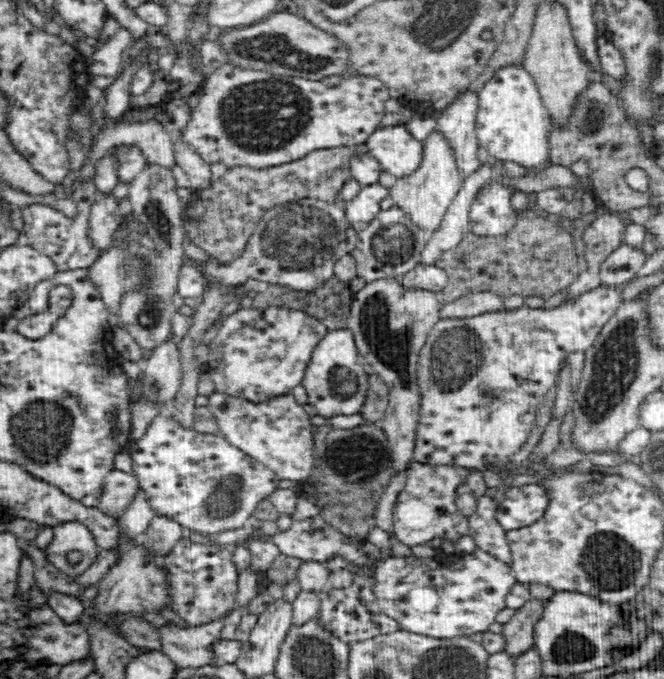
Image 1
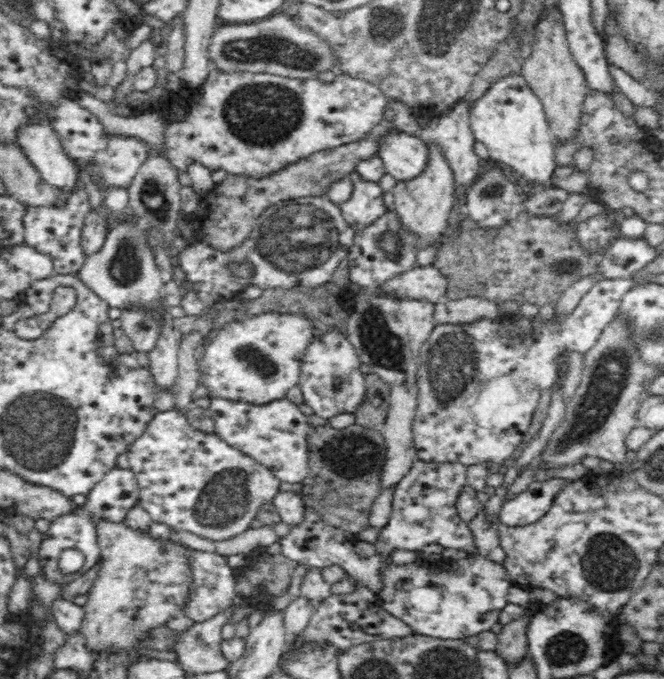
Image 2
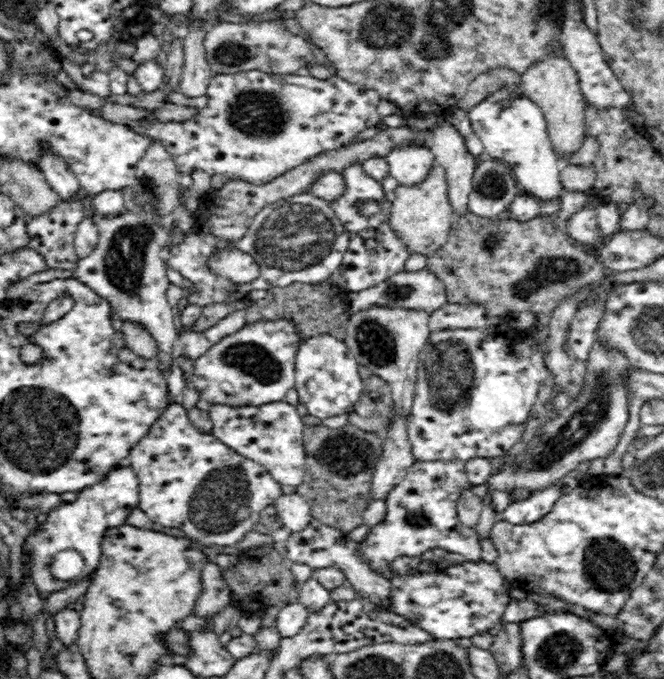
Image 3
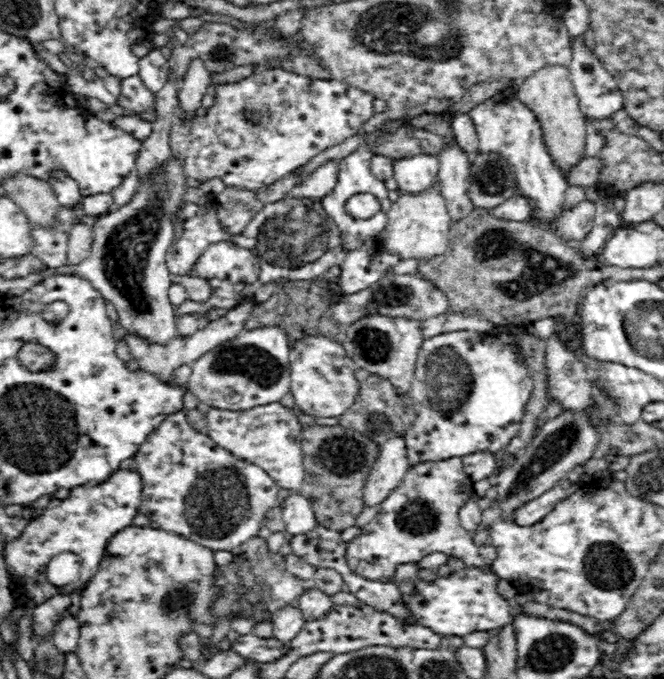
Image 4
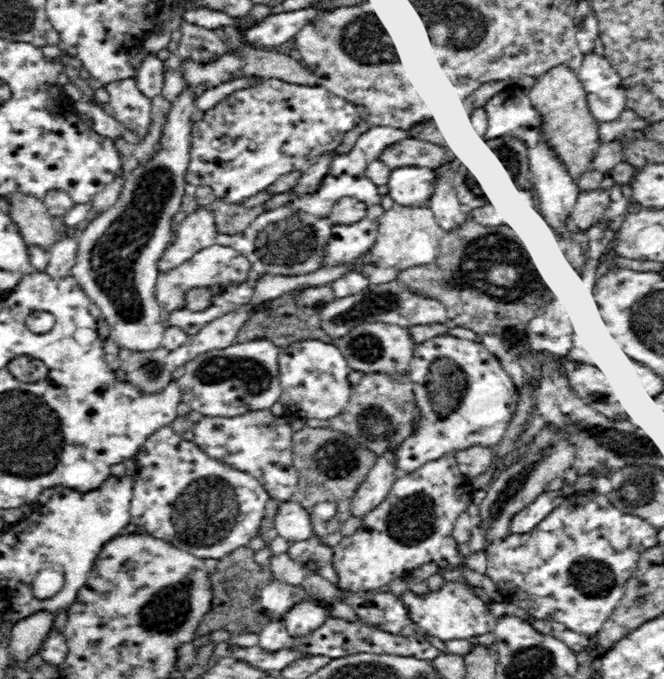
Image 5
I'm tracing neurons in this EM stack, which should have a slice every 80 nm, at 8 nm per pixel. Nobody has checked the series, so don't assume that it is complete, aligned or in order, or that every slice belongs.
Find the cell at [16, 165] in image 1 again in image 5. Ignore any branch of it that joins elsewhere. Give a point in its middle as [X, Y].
[36, 226]

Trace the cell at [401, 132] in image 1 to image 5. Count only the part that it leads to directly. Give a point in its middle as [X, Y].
[411, 186]

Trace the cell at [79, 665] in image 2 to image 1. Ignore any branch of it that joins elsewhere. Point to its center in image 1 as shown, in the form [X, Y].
[5, 635]

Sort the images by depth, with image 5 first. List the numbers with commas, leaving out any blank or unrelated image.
5, 4, 3, 2, 1

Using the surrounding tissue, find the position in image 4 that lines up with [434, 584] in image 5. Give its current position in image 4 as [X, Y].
[443, 578]

